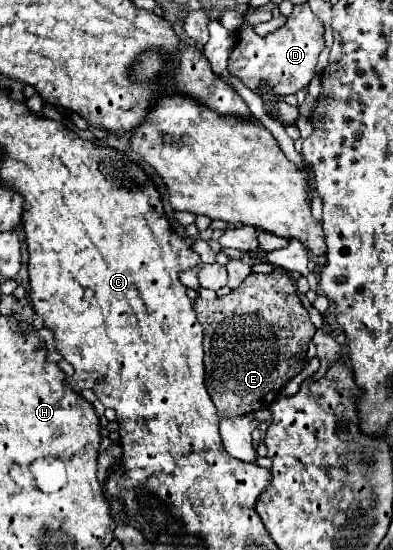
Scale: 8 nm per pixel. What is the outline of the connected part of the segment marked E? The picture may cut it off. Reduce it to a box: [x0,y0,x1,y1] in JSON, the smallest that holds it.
[194,268,316,418]

